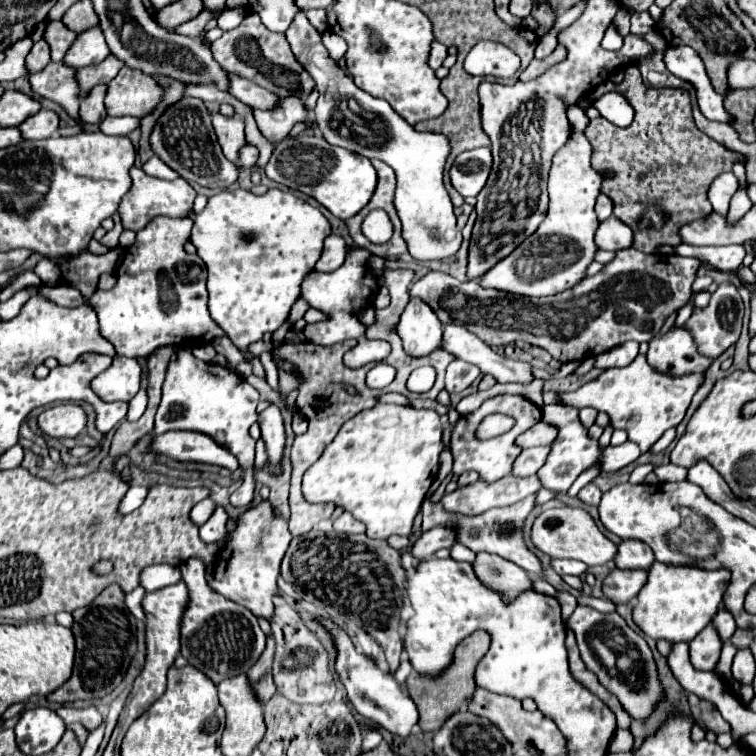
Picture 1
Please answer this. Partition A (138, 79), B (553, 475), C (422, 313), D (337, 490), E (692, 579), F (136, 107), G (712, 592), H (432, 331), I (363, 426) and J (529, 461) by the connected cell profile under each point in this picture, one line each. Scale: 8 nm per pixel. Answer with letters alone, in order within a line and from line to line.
A F
B
C H
D I
E G
J

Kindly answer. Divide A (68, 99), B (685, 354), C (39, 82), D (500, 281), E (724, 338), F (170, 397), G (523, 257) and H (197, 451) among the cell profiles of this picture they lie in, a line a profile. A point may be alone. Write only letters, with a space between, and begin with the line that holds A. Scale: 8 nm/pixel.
A C
B
D G
E
F
H

